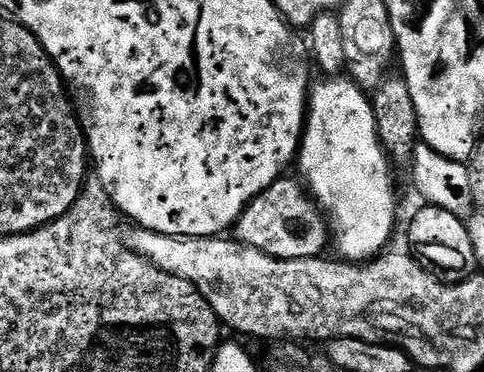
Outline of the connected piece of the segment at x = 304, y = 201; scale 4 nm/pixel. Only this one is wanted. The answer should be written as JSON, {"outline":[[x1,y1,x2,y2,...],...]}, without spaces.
{"outline":[[280,179,260,193,233,226,234,240,240,246,256,249,277,259,309,259,323,257,327,241,329,245,329,225,308,190,298,180]]}

